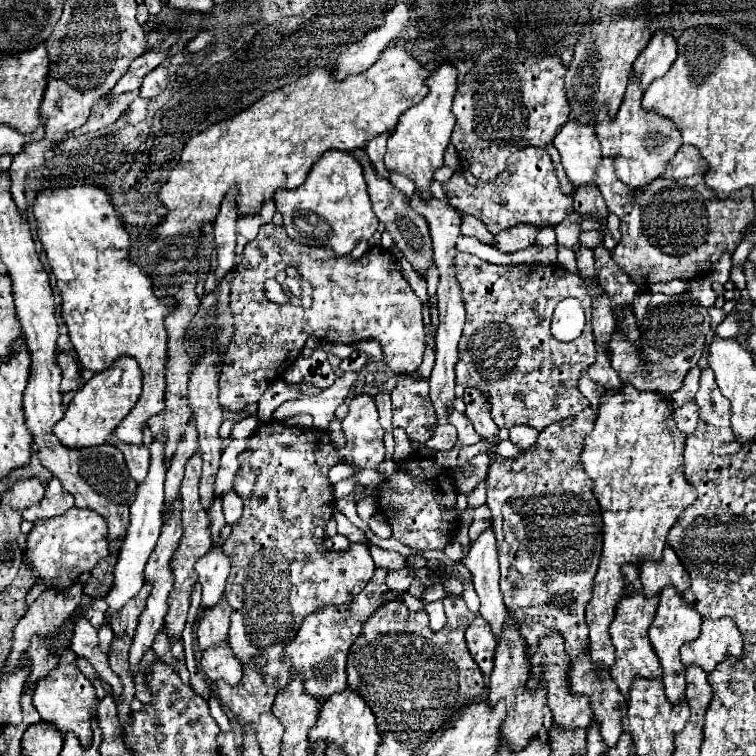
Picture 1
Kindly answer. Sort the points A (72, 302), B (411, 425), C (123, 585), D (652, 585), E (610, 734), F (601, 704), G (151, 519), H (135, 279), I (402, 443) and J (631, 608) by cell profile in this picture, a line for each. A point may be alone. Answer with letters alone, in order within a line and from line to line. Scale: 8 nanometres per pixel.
A H
B
C G
D
E F
I
J

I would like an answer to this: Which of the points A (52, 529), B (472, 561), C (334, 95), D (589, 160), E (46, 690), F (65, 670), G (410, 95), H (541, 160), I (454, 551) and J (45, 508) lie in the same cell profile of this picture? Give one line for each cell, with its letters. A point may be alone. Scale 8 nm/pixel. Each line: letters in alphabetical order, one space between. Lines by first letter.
A
B
C G
D
E F
H
I
J

